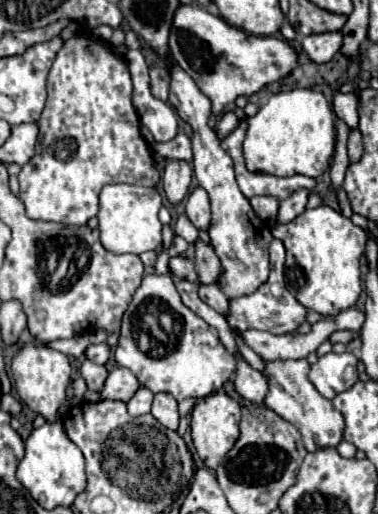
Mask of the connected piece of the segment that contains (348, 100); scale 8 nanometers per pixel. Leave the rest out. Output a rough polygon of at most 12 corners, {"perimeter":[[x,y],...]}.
{"perimeter":[[335,93],[333,111],[357,127],[357,93]]}

